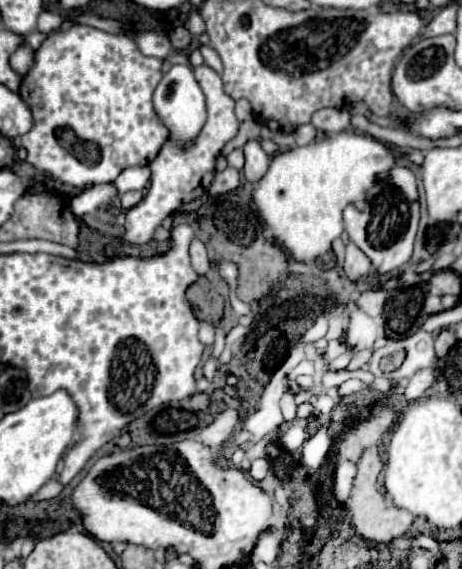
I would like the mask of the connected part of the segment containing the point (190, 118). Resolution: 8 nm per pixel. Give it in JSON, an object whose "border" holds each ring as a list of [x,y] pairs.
{"border":[[[183,64],[171,66],[171,70],[167,74],[163,74],[163,80],[155,88],[153,106],[159,114],[159,118],[169,128],[169,136],[181,144],[189,144],[189,140],[193,140],[199,134],[199,130],[207,118],[205,96],[203,96],[199,82],[193,76],[193,66],[189,66],[189,64],[187,66],[183,66]]]}

